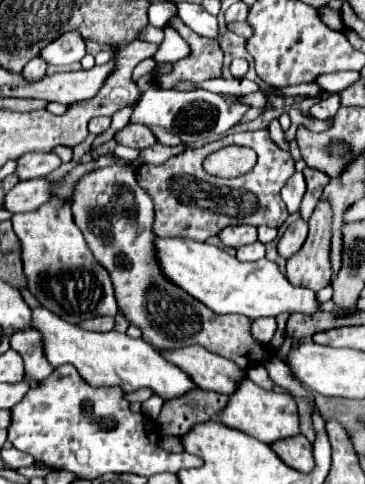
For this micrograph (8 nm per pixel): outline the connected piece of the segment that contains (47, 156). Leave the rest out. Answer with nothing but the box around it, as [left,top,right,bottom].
[16,151,62,179]

